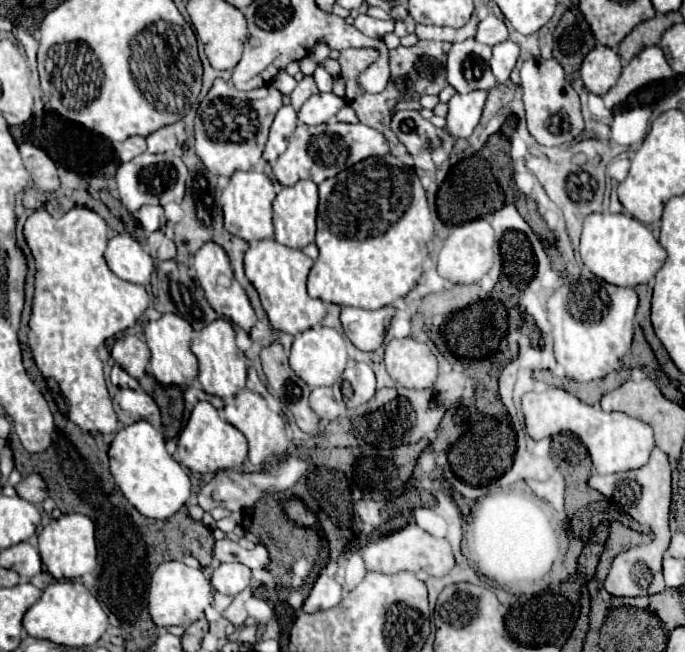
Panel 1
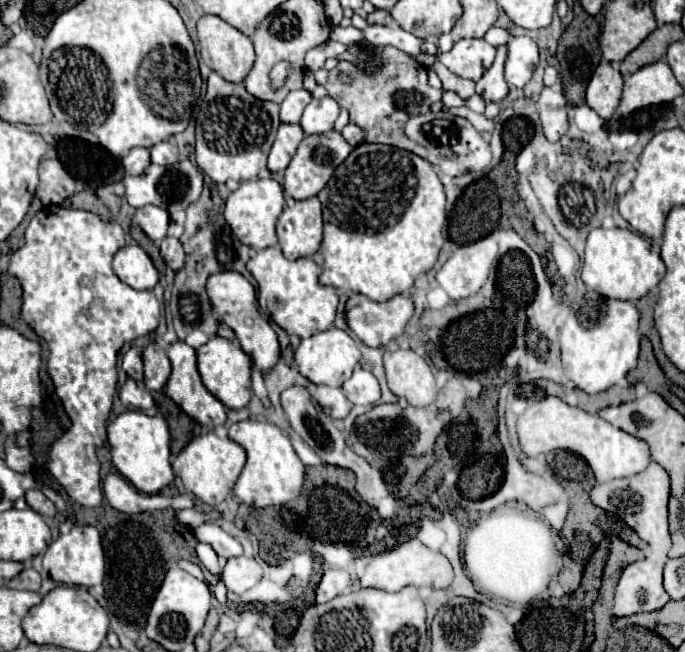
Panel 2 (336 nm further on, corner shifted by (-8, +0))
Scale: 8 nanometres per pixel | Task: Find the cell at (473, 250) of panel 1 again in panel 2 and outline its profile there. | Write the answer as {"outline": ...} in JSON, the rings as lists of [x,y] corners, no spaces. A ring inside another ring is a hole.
{"outline":[[[486,236],[474,244],[460,246],[438,270],[436,280],[452,300],[474,296],[484,286],[496,258],[498,242]]]}

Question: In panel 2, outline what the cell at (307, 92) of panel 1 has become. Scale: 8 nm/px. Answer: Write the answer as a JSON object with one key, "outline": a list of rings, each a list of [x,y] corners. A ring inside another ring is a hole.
{"outline":[[[292,90],[288,92],[288,96],[284,98],[282,106],[280,106],[280,120],[282,122],[300,122],[302,112],[306,108],[306,104],[310,104],[312,96],[308,90]]]}

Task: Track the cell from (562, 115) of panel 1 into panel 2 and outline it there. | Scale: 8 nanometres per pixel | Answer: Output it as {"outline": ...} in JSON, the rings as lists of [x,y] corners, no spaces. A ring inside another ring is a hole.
{"outline":[[[544,86],[542,94],[536,102],[540,112],[540,122],[544,128],[544,136],[550,142],[558,142],[570,128],[568,122],[568,102],[562,90],[554,90],[552,86]]]}

